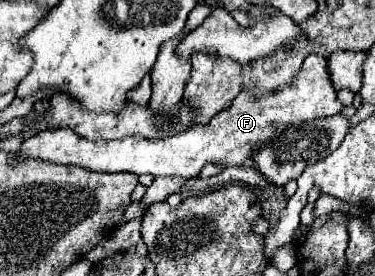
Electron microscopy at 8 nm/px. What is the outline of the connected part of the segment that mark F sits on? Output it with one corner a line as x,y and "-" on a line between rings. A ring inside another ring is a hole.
307,56
297,78
289,84
283,86
281,90
275,90
271,94
265,94
261,98
253,98
251,90
241,90
239,96
231,102
231,106
219,114
215,114
209,124
195,124
189,130
169,136
165,140
147,140
143,136
125,136
121,140
87,140
79,134
75,134
73,130
67,128
57,128
57,130
43,130
31,138
27,138
21,146
21,158
39,158
39,160
47,160
53,164
73,164
73,166
81,166
81,168
89,168
93,172
131,172
131,174
151,174
151,176
183,176
183,178
195,178
199,176
201,168
207,162
221,162
225,166
253,166
251,162
251,152
255,146
261,146
265,140
269,140
271,136
279,136
281,130
285,130
289,124
299,124
299,122
307,122
313,118
321,118
321,116
333,116
339,114
343,110
341,102
337,100
337,92
329,80
329,72
327,72
327,60
323,56

